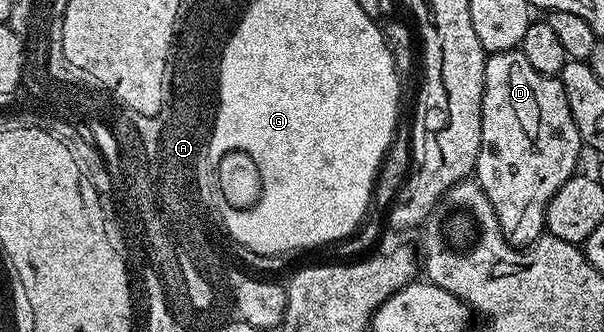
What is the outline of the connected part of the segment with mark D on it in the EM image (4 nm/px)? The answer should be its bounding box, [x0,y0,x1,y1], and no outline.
[473,51,585,247]

